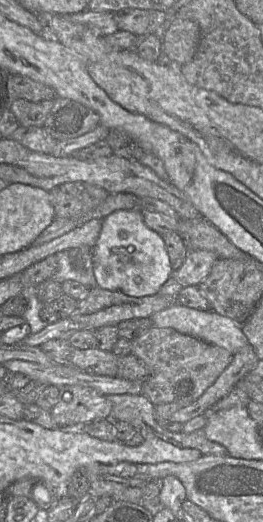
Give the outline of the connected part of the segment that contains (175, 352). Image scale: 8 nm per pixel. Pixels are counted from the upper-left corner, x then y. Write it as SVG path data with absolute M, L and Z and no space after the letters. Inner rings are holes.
M157 327L132 340L131 354L141 359L149 369L150 375L142 384L142 395L154 406L177 401L184 407L198 400L215 383L234 355L172 328Z

